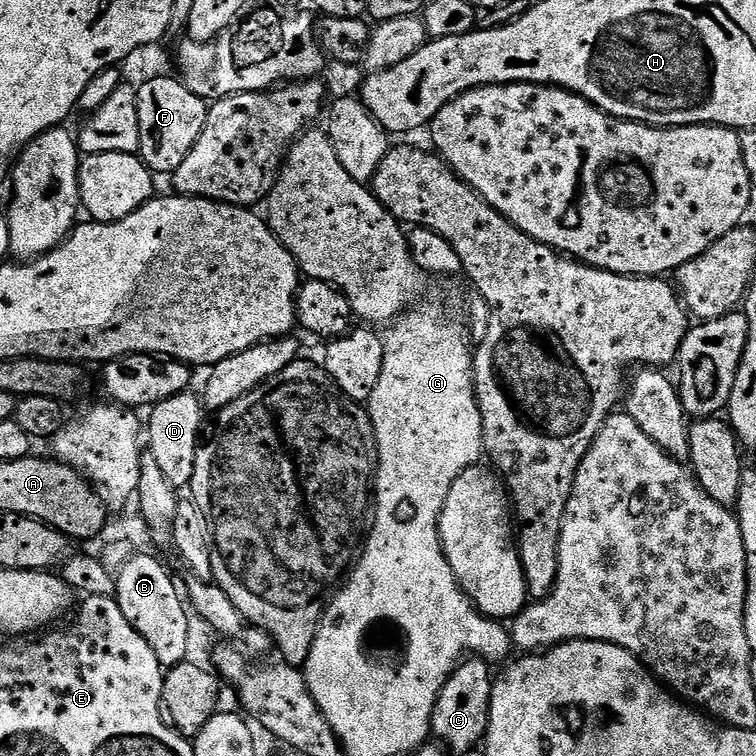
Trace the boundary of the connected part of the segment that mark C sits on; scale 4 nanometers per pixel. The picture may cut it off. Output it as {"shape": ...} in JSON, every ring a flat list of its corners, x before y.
{"shape":[[483,658,465,659,456,665,452,677,448,679,446,686,440,692,432,715,431,735,449,753,468,752,479,740,481,743,488,735,488,717,494,683,494,672,492,676,488,668,491,668,489,661]]}

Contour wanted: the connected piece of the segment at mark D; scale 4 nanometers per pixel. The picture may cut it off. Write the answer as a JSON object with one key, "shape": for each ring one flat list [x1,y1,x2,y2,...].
{"shape":[[187,391,174,398,166,398,166,402,157,404,151,409,152,417,146,420,147,451,154,454,154,462,158,462,162,474,166,474,166,482,170,482,177,490,187,489,191,485,196,450,202,443,200,427,204,424,206,409,201,397,192,395,191,391]]}

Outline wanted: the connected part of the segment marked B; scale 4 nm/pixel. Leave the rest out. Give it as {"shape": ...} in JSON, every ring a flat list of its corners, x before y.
{"shape":[[143,554,133,557,116,577,114,598,122,614,126,614,126,622,130,622,130,626,134,626,134,630,138,630,142,638,146,638,150,650,154,650,160,660,161,668,167,670,189,659,188,647,192,644,192,632,188,629,190,612,182,599,181,589,180,592,176,589,176,584,172,581,171,574,164,569,162,561]]}

